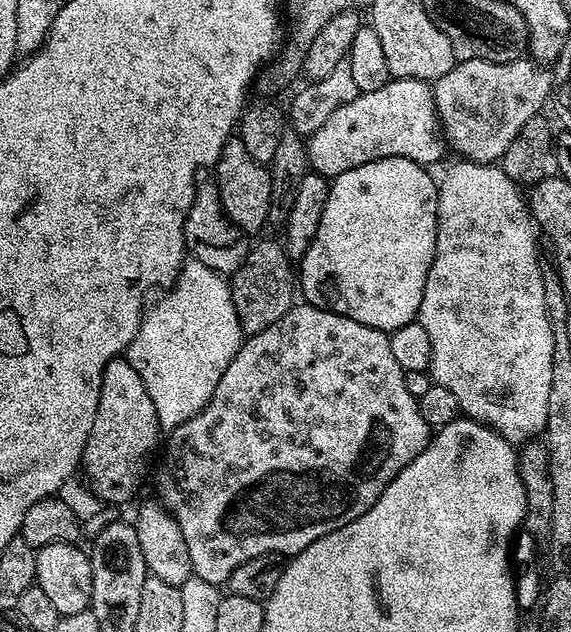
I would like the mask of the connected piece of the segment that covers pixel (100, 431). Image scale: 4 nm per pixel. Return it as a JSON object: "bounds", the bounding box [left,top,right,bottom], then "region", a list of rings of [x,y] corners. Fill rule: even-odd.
{"bounds":[81,358,163,505],"region":[[[125,358],[107,362],[99,390],[99,410],[95,410],[95,422],[91,422],[91,434],[87,434],[87,446],[81,455],[81,468],[89,489],[106,505],[127,503],[133,491],[144,482],[149,472],[149,459],[156,448],[158,451],[162,436],[163,430],[159,426],[155,406],[151,403],[151,394],[147,394],[147,386],[143,386],[143,378],[139,378],[135,366],[131,366]]]}

